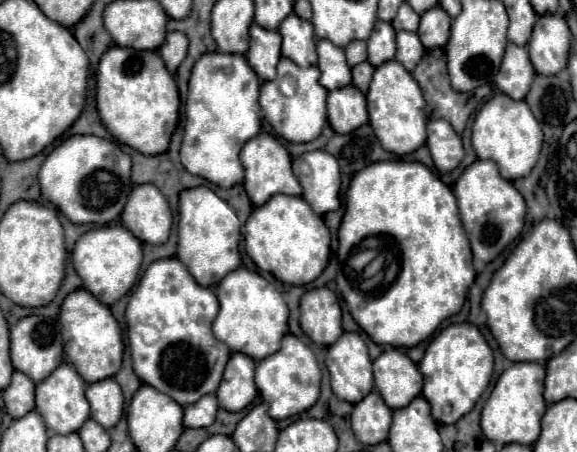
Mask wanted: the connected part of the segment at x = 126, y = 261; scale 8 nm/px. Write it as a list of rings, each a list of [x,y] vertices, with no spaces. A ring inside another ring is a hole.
[[[107,225],[87,231],[79,237],[71,253],[73,267],[83,279],[85,289],[91,291],[105,305],[113,305],[133,287],[141,269],[141,259],[141,241],[129,229],[123,229],[123,225]]]

